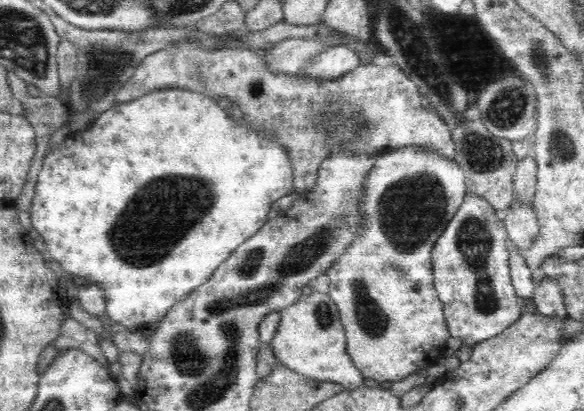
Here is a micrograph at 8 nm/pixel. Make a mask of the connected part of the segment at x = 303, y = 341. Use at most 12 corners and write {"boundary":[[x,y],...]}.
{"boundary":[[305,291],[280,312],[277,364],[356,390],[339,309]]}

